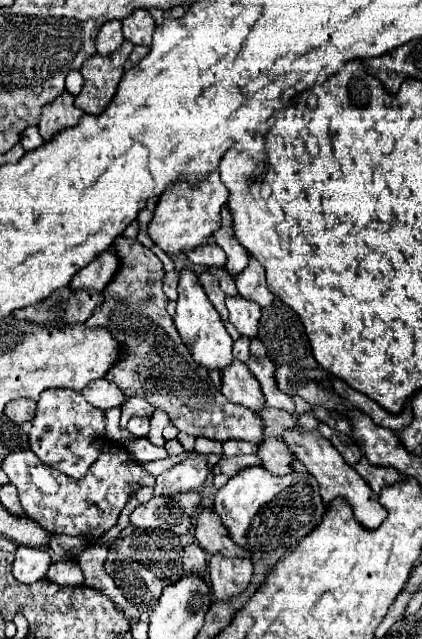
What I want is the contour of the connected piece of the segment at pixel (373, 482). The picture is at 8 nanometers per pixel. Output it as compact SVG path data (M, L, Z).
M362 458L360 464L356 464L354 468L366 480L366 484L372 488L374 494L380 494L384 486L392 486L404 480L404 476L398 474L394 468L376 468L366 458Z

